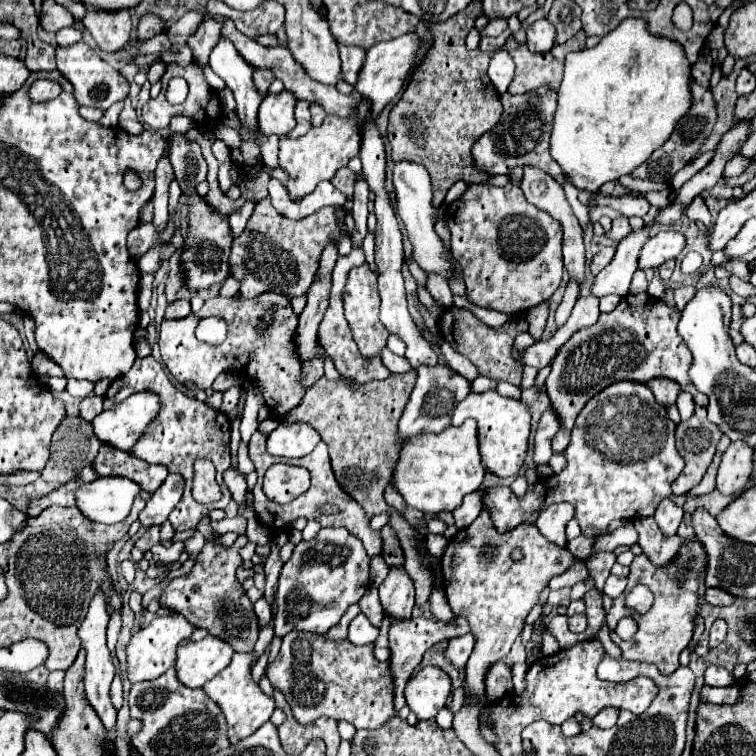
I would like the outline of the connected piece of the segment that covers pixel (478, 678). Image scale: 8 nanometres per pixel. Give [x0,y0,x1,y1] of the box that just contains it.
[440,508,580,748]

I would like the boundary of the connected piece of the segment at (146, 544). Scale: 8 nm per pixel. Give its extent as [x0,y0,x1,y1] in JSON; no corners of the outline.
[136,526,160,552]

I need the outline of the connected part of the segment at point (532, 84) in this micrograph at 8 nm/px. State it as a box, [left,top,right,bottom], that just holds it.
[506,36,564,94]

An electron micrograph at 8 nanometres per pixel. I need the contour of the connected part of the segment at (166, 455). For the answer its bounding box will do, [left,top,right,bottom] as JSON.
[104,356,232,532]

